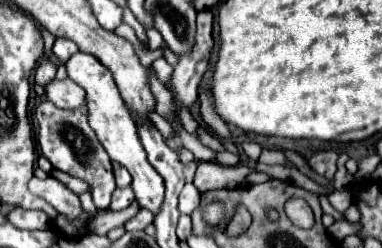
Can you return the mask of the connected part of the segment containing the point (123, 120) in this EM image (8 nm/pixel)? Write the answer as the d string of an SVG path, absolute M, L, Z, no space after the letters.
M82 51L74 53L66 61L66 71L68 71L68 77L80 83L80 87L86 91L86 101L88 101L88 111L90 111L88 117L90 117L92 129L96 131L100 143L106 147L110 159L124 165L130 171L136 201L140 203L140 207L158 215L164 203L164 179L160 179L160 175L152 171L152 165L148 163L144 155L144 147L140 147L140 139L136 139L136 125L132 123L132 117L128 115L128 111L124 111L124 103L112 79L112 73L94 55L88 55Z

